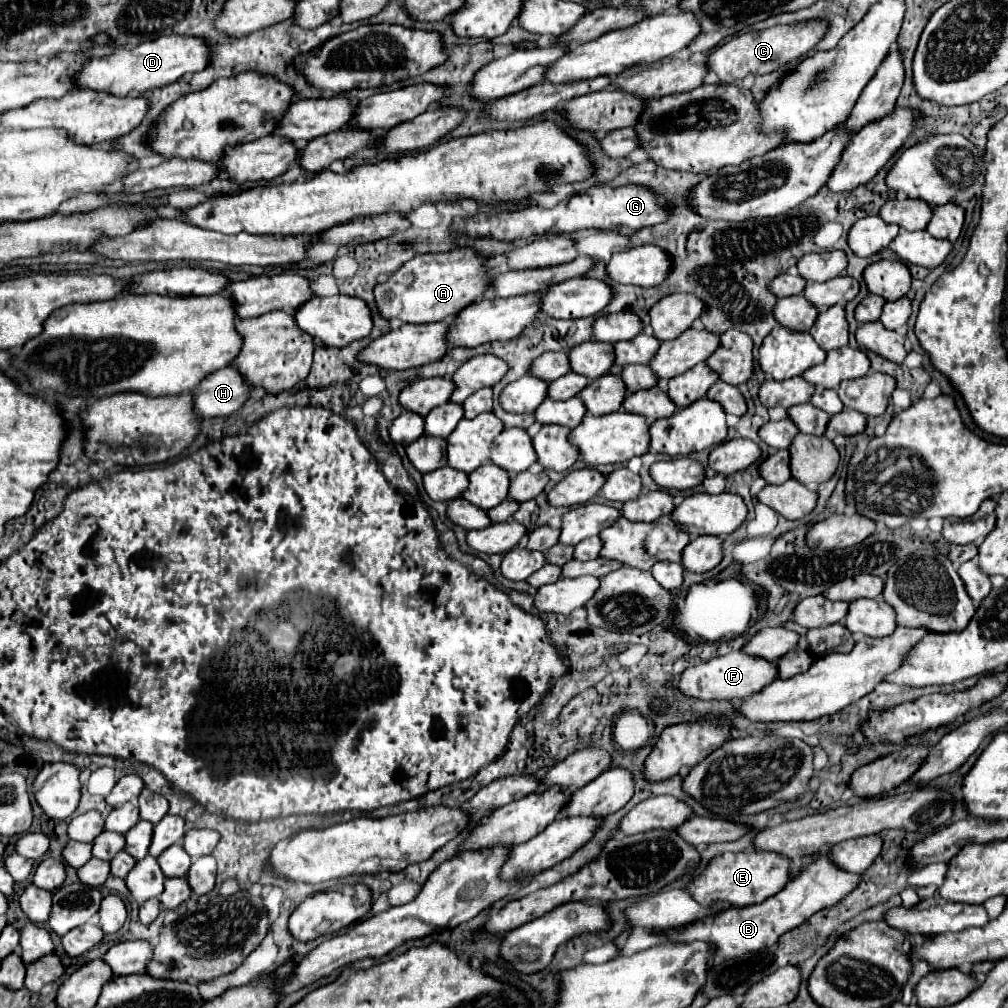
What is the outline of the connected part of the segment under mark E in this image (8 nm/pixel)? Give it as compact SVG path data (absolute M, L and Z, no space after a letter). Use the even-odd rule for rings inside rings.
M737 852L737 854L721 854L715 856L713 862L703 870L699 878L695 878L687 892L699 902L699 904L711 904L715 900L727 902L731 906L749 906L767 900L769 896L781 892L781 888L789 882L789 864L791 860L787 856L781 856L779 852Z

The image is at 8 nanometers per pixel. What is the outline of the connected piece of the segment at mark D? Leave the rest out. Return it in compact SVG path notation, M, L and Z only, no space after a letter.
M159 36L155 40L141 42L131 50L113 50L105 56L91 58L91 62L77 72L75 80L81 88L105 90L117 96L127 94L143 94L153 88L163 88L167 84L177 82L179 78L191 76L193 72L201 72L205 64L209 64L209 44L205 40L197 40L195 36Z

